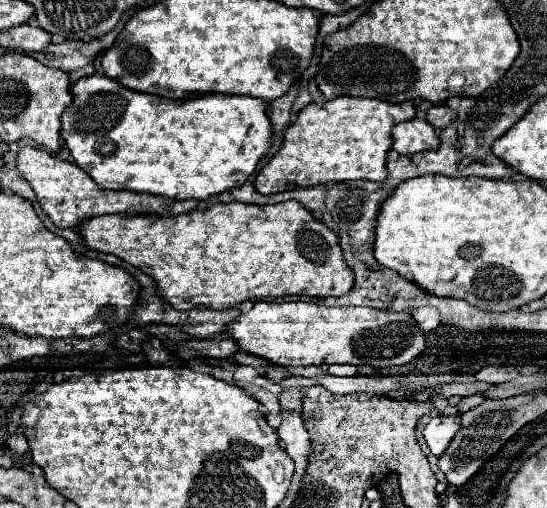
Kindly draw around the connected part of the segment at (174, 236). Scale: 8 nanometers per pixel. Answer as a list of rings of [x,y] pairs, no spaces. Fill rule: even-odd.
[[[297,201],[275,205],[245,205],[245,203],[215,203],[207,209],[195,209],[179,217],[155,215],[101,215],[79,223],[77,233],[83,243],[101,253],[111,253],[129,265],[135,265],[145,275],[153,277],[155,289],[163,301],[177,311],[193,307],[229,309],[243,301],[259,301],[269,297],[309,295],[309,297],[341,297],[353,285],[353,273],[343,261],[337,235],[315,221]]]

